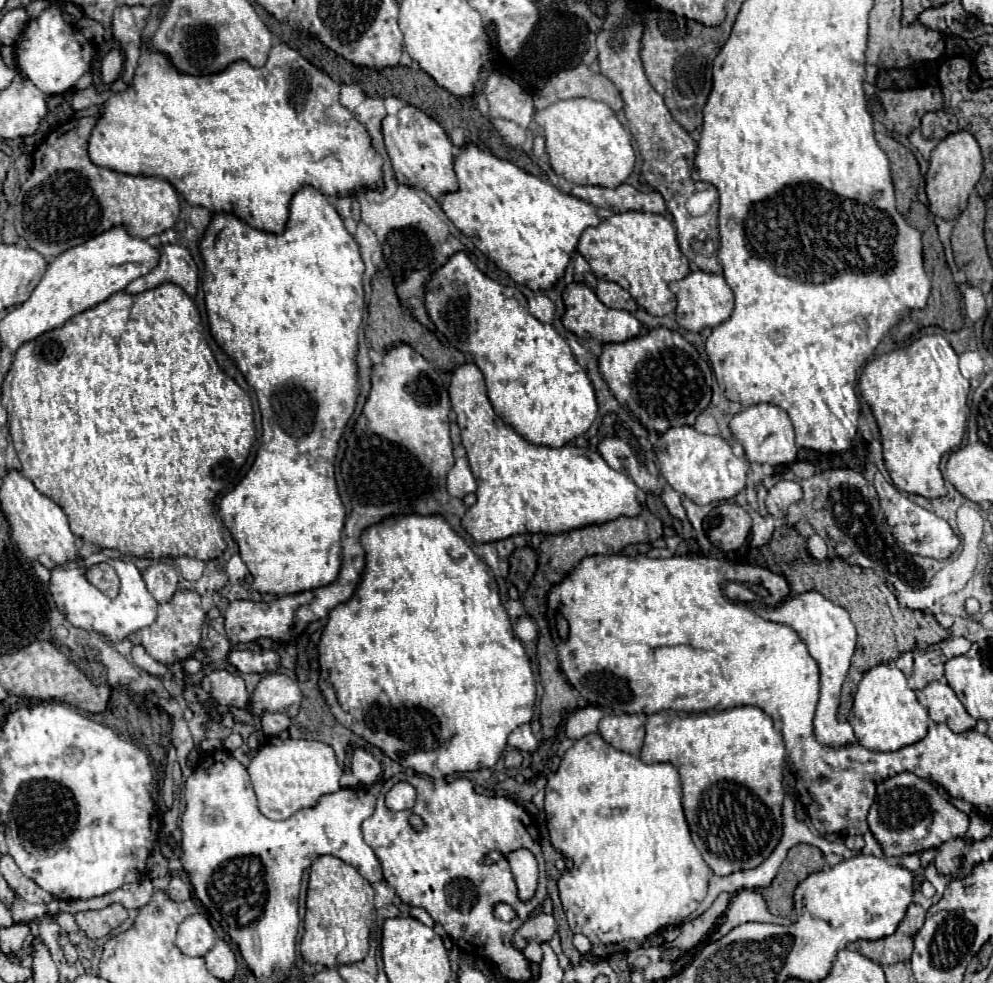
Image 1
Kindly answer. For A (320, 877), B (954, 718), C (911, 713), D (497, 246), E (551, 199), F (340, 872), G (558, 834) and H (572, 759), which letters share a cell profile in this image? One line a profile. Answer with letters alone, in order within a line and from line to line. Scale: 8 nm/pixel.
A F
B
C
D E
G H

